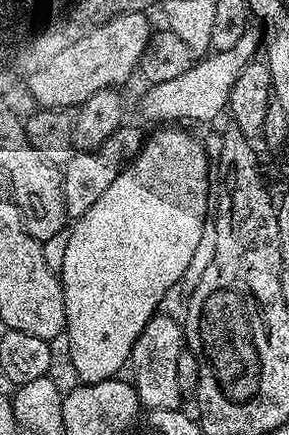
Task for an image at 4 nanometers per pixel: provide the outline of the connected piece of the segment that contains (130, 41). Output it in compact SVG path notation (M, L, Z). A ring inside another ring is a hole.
M131 17L131 33L119 37L119 41L113 41L115 45L103 45L103 49L93 49L93 37L85 37L85 41L77 41L73 49L65 49L45 73L37 73L33 77L33 85L27 89L28 96L34 97L38 106L47 109L67 109L84 103L88 97L95 95L100 89L112 89L121 87L132 73L138 72L141 56L147 47L151 36L150 18Z

